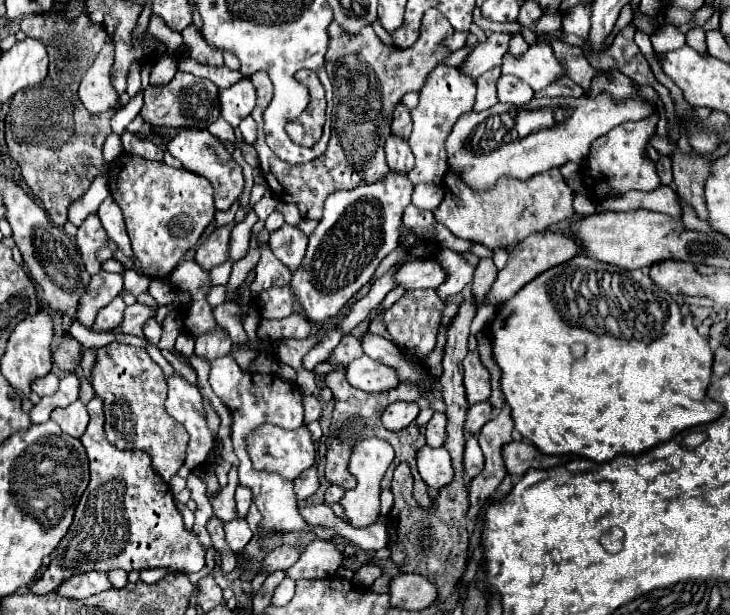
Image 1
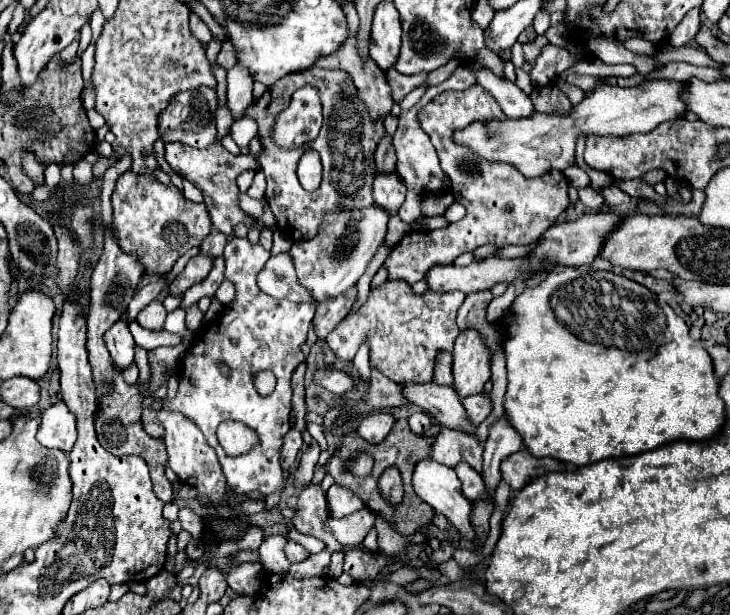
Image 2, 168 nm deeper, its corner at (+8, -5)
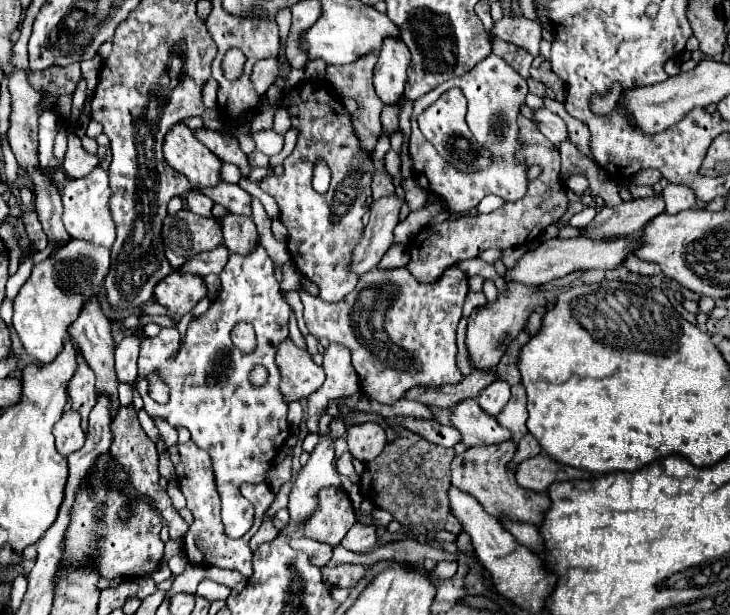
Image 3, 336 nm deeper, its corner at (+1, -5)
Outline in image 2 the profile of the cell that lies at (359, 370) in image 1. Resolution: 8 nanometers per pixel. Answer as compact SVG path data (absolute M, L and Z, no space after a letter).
M331 368L331 370L319 370L315 380L323 388L331 390L335 396L343 396L343 394L347 394L347 392L351 392L355 388L355 378L349 372L335 370L335 368Z

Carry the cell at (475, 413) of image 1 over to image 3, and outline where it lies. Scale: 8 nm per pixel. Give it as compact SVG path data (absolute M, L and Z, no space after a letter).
M496 380L490 386L486 386L476 400L480 408L486 410L490 416L498 416L510 400L510 384L506 380Z

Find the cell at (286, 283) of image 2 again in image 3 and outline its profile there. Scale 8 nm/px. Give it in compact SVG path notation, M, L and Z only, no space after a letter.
M454 264L450 266L436 282L422 284L418 282L408 268L380 270L372 268L370 272L358 278L354 292L336 304L328 304L322 298L300 290L300 300L304 304L304 320L308 332L314 336L324 336L328 342L338 342L350 348L352 366L360 378L360 390L366 398L380 404L392 406L402 400L404 394L414 388L438 388L446 384L458 384L464 376L456 366L456 326L462 318L462 304L468 292L466 274Z

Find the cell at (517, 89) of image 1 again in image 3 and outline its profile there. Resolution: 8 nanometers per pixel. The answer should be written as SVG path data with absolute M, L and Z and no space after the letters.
M548 108L534 112L538 118L538 130L552 142L552 144L562 144L568 138L566 124L560 116L552 114Z

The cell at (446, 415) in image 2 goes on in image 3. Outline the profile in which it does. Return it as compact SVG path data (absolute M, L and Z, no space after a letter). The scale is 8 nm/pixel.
M476 400L456 404L450 420L452 426L460 430L466 446L490 446L512 438L510 430L502 428L494 416L486 414Z

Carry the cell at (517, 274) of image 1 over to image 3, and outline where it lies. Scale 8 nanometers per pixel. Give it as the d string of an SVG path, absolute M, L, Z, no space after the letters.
M654 194L648 198L634 198L630 202L622 202L616 208L602 208L594 220L584 228L584 236L594 240L606 240L614 236L630 236L640 232L652 218L664 212L662 194Z

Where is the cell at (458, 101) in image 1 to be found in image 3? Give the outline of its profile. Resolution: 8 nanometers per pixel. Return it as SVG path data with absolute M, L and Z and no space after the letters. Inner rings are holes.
M492 54L482 64L478 64L478 68L474 68L474 72L468 72L466 76L460 76L460 78L450 78L448 82L440 84L436 90L432 90L426 96L422 96L420 100L416 100L414 110L412 110L412 140L410 140L410 158L414 160L416 182L426 192L440 196L446 202L446 208L450 212L468 212L470 208L478 206L480 200L488 194L496 194L496 196L504 198L506 202L520 200L528 188L528 180L526 180L528 168L526 168L526 164L518 162L518 158L516 158L518 150L522 148L522 142L518 142L520 128L518 128L516 118L520 114L520 108L524 106L526 94L528 94L526 80L514 68L510 68L502 58ZM450 88L460 88L464 92L464 96L468 98L470 130L472 130L476 142L480 146L484 146L488 152L492 152L494 162L486 170L480 170L480 172L456 170L450 162L446 162L442 156L438 156L434 146L418 130L416 118L422 112L422 108L428 108L430 104L434 104L440 98L440 94Z

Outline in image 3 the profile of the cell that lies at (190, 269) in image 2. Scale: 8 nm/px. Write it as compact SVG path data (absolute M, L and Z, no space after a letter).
M170 272L154 286L154 302L166 308L166 316L178 322L194 304L206 296L206 286L200 276Z

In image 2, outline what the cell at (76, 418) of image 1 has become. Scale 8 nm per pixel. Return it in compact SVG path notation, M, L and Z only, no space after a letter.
M63 400L43 410L37 440L47 448L59 448L63 452L71 452L77 440L77 428L75 428L75 416L69 412Z

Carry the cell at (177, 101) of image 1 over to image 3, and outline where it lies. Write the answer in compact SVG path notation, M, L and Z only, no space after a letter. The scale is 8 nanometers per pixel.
M200 128L196 130L196 136L200 142L204 142L222 162L230 162L230 164L236 164L240 170L242 170L242 176L250 176L252 172L252 166L248 162L248 154L244 154L238 146L238 140L234 136L228 136L228 134L220 134L220 132L214 132L214 130L208 130L208 128Z

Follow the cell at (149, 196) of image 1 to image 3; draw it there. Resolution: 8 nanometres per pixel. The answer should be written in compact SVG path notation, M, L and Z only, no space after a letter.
M188 210L168 216L164 224L164 250L174 270L182 268L196 254L222 244L222 230L214 218L202 218Z

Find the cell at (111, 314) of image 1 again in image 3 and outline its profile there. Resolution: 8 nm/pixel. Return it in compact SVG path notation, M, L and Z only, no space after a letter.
M130 334L116 346L116 374L118 382L132 384L136 380L136 360L138 360L138 340L140 336Z

